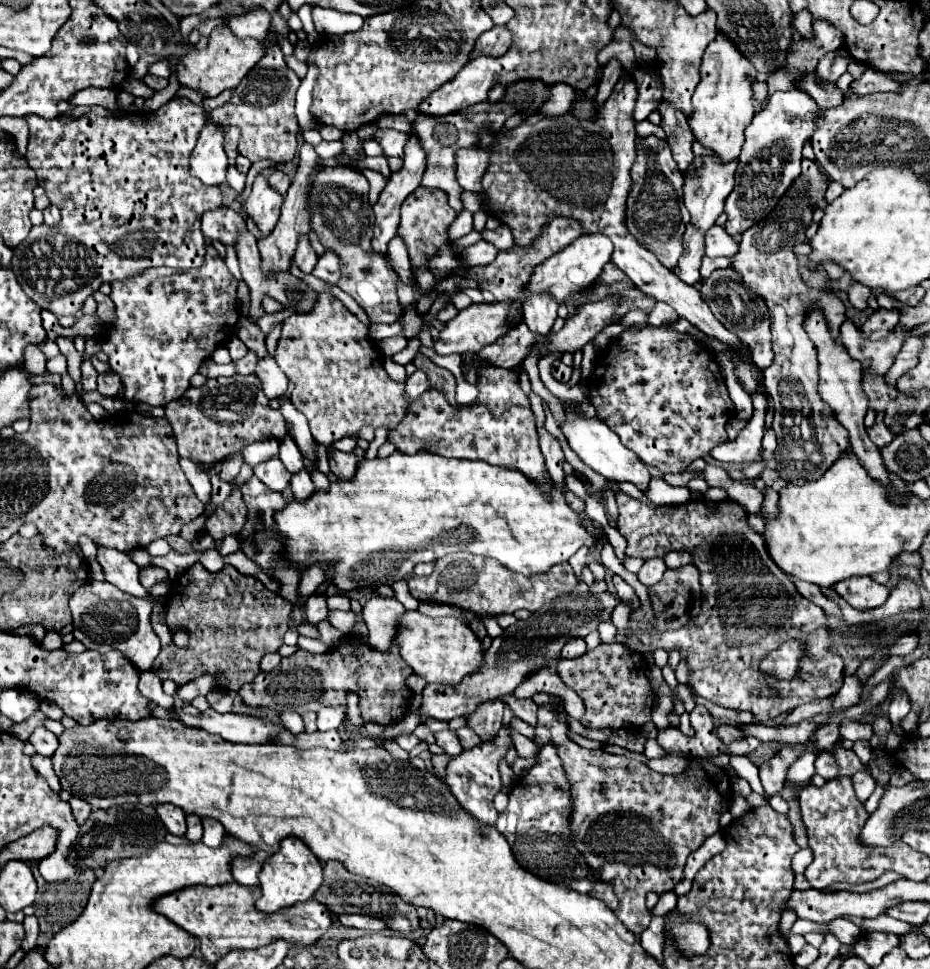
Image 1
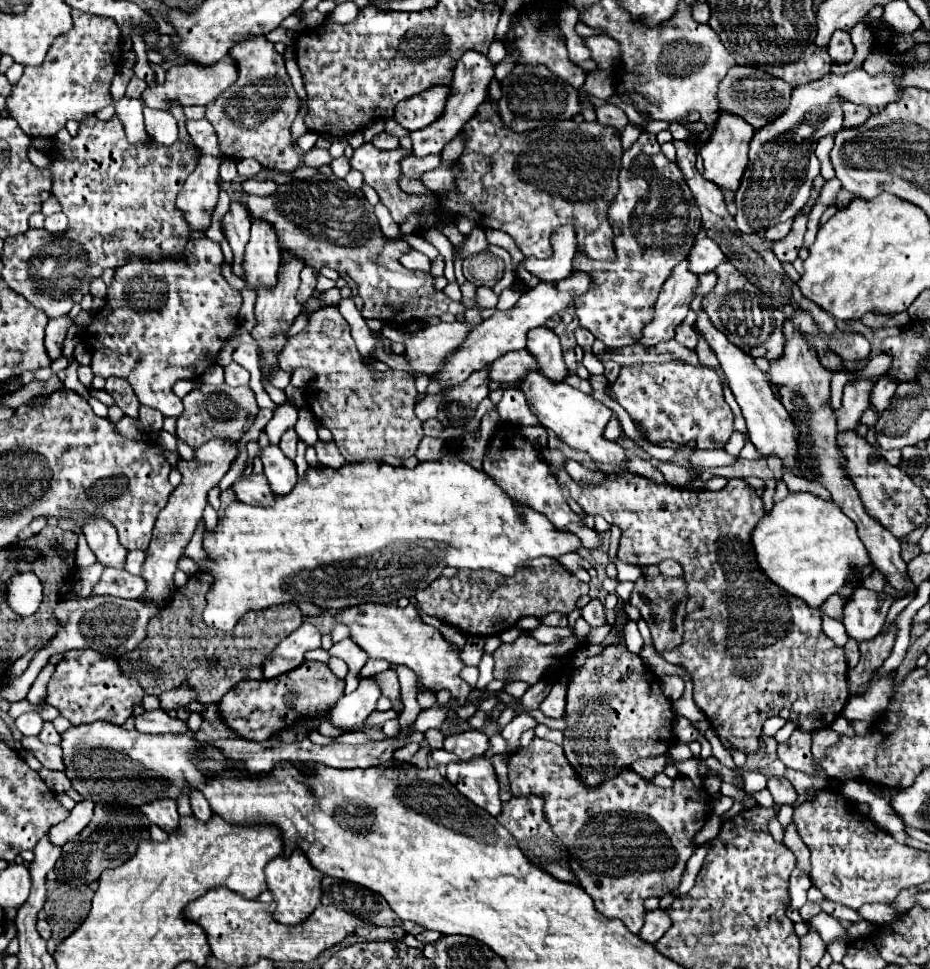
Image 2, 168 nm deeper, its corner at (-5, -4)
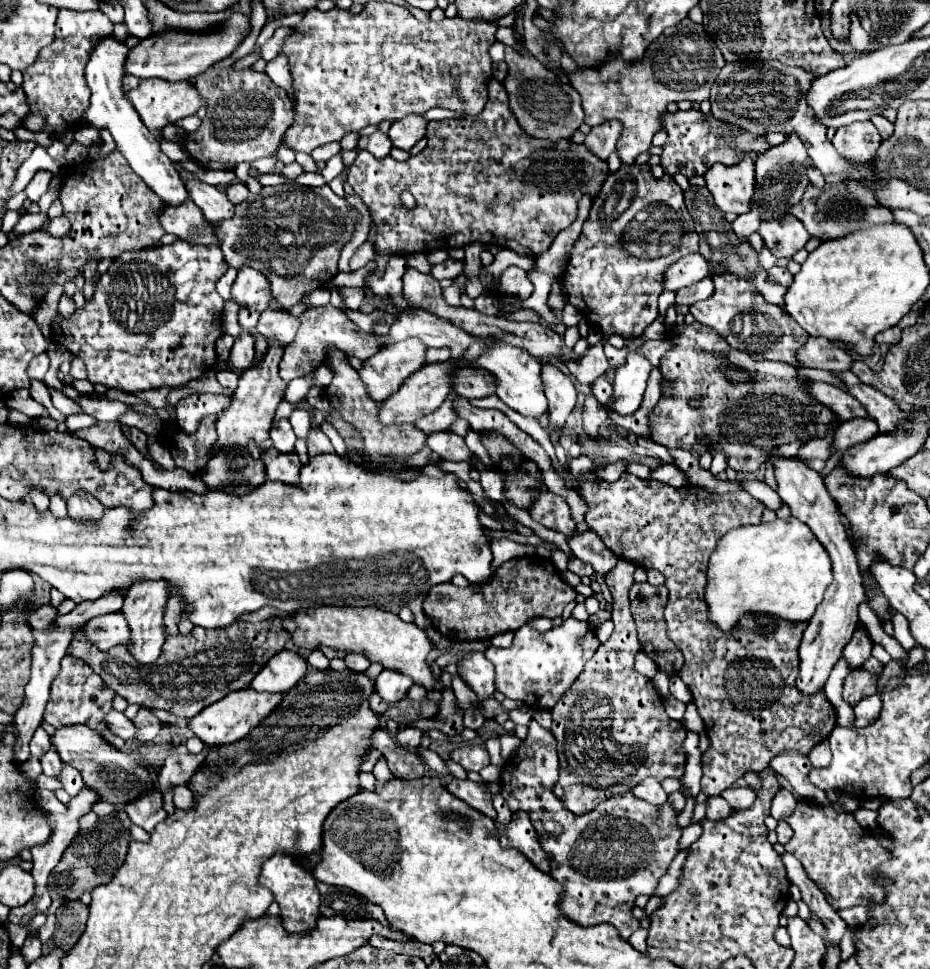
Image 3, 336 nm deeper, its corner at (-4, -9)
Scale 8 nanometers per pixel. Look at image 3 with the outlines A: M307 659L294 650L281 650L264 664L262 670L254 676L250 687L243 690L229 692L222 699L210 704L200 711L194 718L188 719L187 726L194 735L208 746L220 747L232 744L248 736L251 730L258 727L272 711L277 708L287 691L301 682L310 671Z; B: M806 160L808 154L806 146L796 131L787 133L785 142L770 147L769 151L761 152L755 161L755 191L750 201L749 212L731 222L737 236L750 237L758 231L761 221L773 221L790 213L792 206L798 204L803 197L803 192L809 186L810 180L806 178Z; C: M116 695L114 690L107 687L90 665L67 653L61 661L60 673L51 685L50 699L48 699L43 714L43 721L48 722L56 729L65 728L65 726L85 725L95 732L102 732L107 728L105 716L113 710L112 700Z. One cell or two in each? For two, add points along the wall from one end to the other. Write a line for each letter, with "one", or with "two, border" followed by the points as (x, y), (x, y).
A: two, border (250, 687), (258, 691), (286, 692)
B: one
C: one

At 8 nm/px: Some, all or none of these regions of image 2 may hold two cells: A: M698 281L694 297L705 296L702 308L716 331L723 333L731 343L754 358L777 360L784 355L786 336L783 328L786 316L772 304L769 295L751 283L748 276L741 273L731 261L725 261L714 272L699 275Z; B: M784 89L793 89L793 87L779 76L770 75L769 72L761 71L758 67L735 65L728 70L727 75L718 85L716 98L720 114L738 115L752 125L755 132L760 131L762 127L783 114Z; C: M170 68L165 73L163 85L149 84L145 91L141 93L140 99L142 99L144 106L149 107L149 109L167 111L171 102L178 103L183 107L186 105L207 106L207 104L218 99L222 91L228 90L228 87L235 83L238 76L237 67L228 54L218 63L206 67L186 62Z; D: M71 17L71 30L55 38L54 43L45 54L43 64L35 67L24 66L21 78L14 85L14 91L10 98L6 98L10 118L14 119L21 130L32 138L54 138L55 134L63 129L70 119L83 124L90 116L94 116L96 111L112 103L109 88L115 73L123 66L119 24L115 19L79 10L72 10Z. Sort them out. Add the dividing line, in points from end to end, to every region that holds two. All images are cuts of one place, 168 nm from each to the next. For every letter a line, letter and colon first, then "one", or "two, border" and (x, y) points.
A: two, border (714, 271), (716, 282), (704, 295)
B: one
C: one
D: one

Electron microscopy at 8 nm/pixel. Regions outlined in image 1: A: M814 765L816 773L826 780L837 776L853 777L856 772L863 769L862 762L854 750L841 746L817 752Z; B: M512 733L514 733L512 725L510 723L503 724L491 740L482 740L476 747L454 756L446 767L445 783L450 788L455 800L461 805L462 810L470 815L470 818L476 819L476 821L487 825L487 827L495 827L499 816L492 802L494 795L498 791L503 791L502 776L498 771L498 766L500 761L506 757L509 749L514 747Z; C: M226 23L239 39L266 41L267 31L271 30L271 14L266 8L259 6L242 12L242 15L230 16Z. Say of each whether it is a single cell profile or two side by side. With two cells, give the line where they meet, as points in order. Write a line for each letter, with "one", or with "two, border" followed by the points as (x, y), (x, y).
A: two, border (831, 750), (834, 751), (839, 775)
B: one
C: one

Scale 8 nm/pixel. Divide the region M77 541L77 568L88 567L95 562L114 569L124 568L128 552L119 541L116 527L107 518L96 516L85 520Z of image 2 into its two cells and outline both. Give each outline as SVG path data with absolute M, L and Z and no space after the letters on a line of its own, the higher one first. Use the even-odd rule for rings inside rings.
M96 516L85 520L82 534L94 553L96 562L114 569L124 568L128 552L119 541L116 527L107 518Z
M83 534L78 536L77 540L77 549L76 549L76 567L88 567L92 563L96 562L94 553L91 551L89 545L87 545L87 540Z

